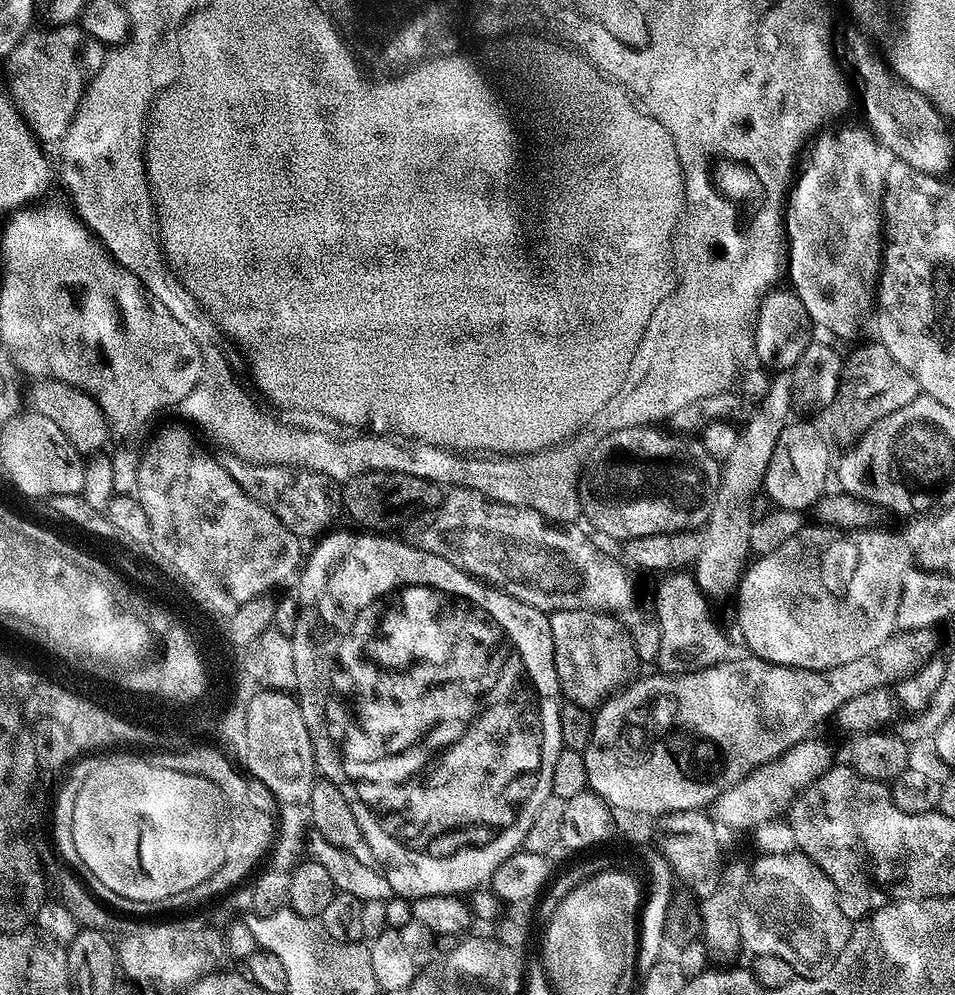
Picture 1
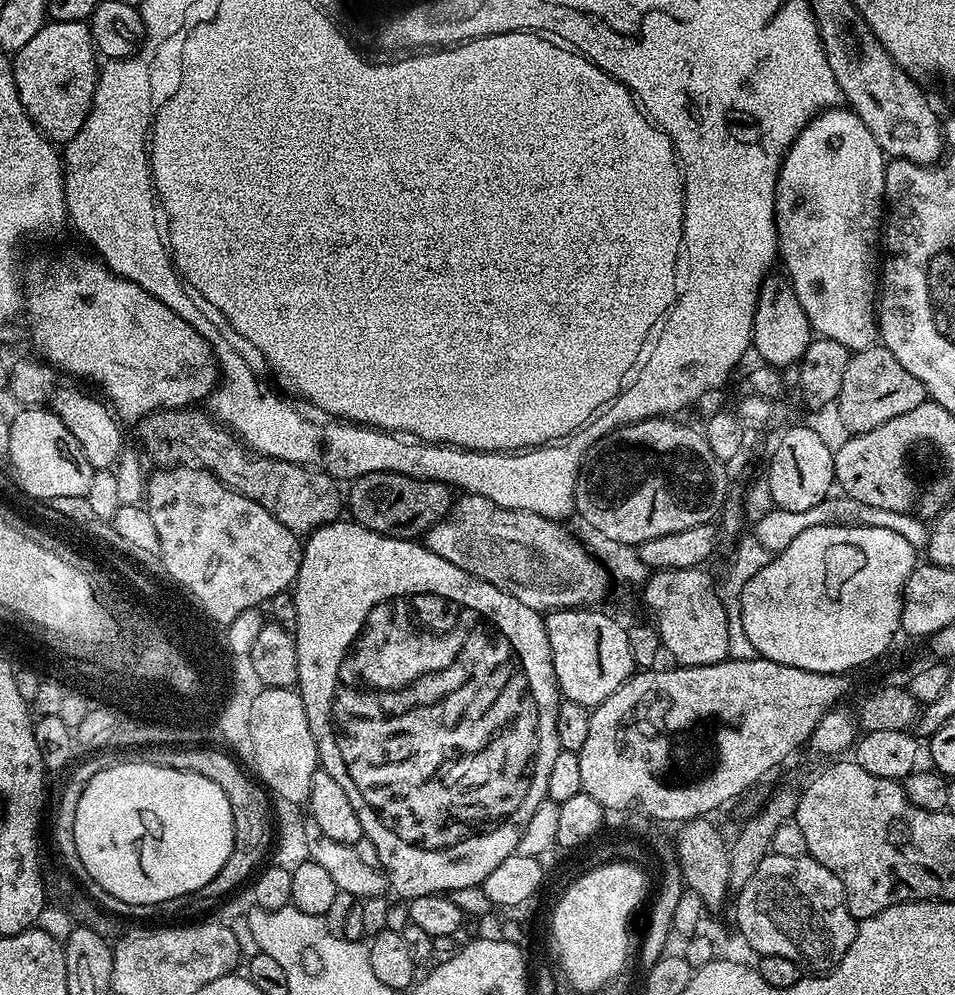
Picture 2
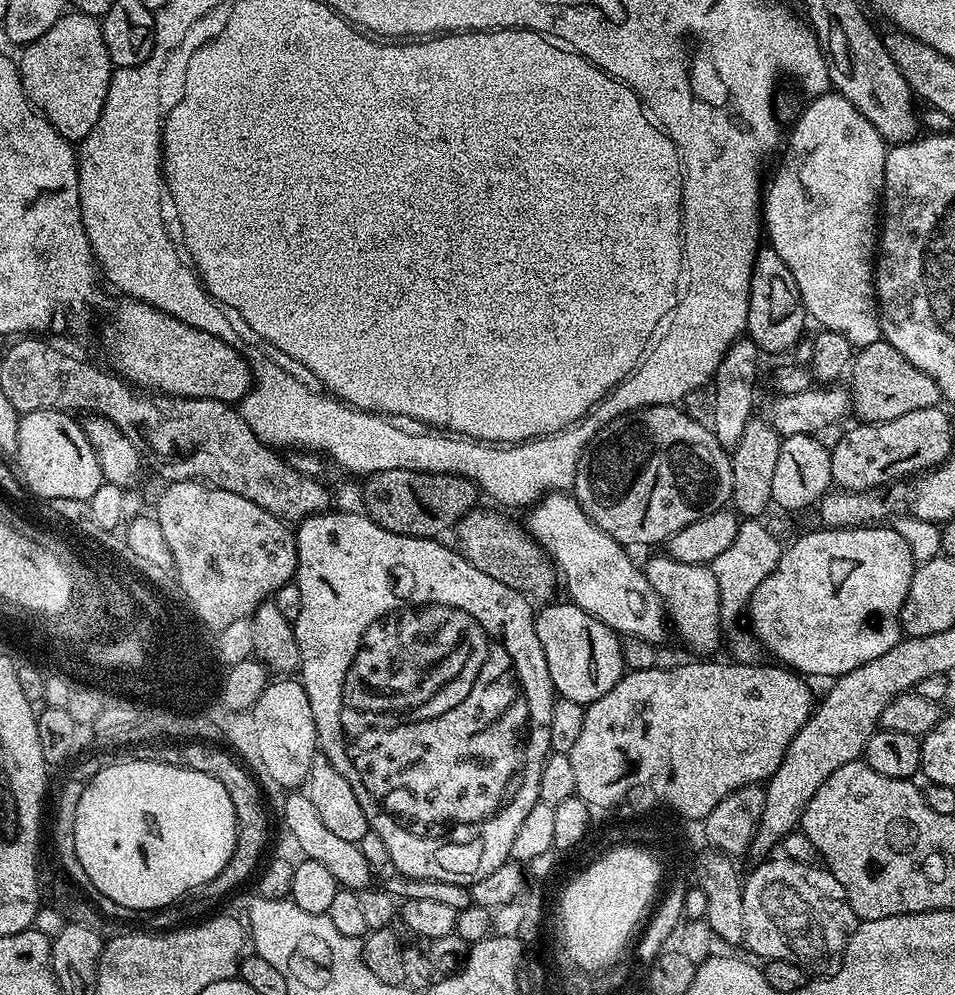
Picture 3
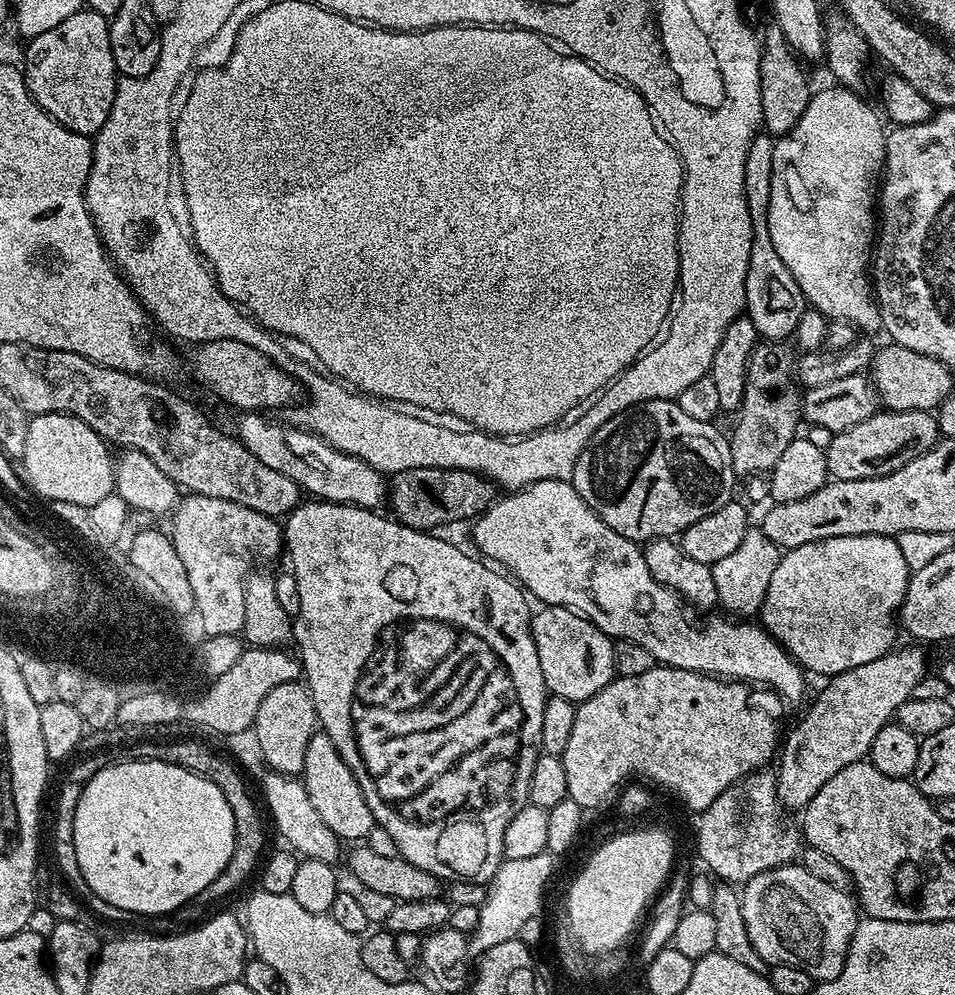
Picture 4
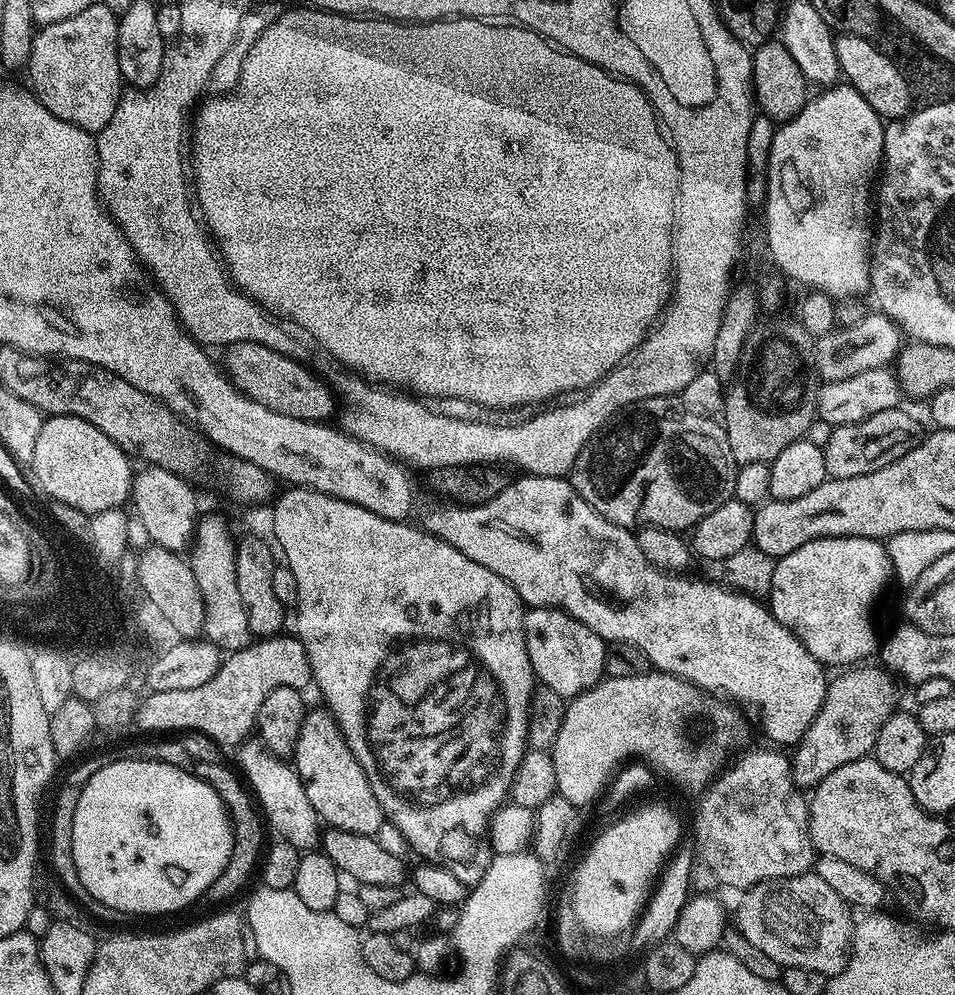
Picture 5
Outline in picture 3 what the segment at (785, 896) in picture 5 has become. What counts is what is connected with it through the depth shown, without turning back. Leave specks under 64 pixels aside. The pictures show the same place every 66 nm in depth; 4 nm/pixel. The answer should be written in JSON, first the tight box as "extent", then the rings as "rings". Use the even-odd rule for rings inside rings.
{"extent":[743,859,858,978],"rings":[[[774,859],[757,863],[743,881],[743,943],[748,944],[753,957],[794,962],[794,966],[802,966],[816,978],[833,976],[842,966],[846,946],[858,923],[842,882],[827,867]]]}

